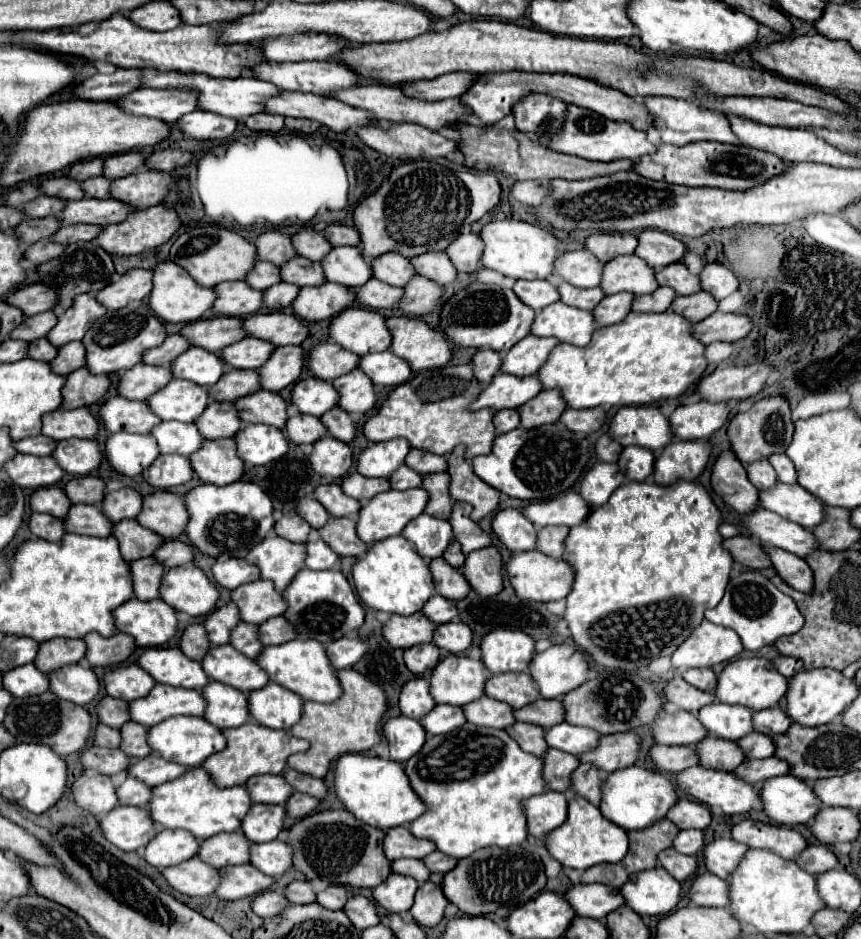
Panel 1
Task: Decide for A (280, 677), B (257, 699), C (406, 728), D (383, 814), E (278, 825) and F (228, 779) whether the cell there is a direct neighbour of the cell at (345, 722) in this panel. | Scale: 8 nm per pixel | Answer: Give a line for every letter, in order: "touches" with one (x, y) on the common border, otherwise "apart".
A: touches (335, 700)
B: touches (300, 717)
C: touches (381, 729)
D: touches (336, 761)
E: apart
F: touches (300, 751)

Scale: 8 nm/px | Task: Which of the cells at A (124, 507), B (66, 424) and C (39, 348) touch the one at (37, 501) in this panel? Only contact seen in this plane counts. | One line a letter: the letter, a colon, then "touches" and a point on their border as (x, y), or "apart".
A: apart
B: apart
C: apart

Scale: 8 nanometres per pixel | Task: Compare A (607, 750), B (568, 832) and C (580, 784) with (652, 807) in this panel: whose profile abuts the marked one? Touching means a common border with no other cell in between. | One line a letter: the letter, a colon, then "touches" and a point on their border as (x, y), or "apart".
A: touches (619, 769)
B: touches (612, 820)
C: touches (602, 790)

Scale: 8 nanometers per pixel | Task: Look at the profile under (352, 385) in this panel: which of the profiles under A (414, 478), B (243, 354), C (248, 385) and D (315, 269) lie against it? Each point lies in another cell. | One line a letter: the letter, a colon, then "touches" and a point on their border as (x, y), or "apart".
A: apart
B: apart
C: apart
D: apart

